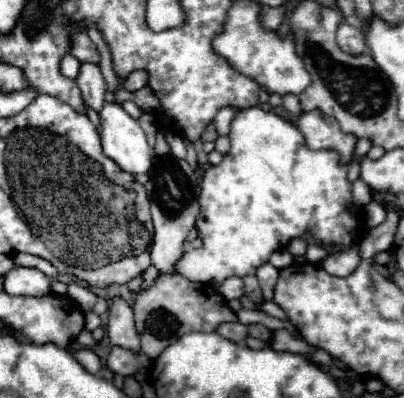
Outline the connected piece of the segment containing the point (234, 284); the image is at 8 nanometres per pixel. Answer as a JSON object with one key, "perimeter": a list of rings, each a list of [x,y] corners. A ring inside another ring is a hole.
{"perimeter":[[[227,278],[221,286],[219,286],[219,294],[223,294],[225,300],[235,300],[235,298],[241,298],[245,294],[243,290],[243,280],[241,278]]]}

